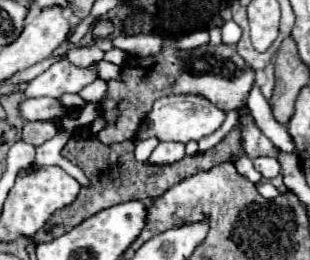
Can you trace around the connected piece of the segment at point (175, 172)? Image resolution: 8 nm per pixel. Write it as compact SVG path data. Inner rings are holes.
M238 127L232 129L220 145L212 147L210 151L206 153L198 153L194 157L184 157L180 163L174 163L174 165L148 165L148 163L138 163L132 155L132 141L124 141L124 143L116 143L116 145L104 145L100 143L98 139L68 139L68 143L64 145L62 149L62 155L72 161L74 165L78 165L86 177L90 179L90 187L84 187L78 195L78 199L56 211L52 215L52 219L46 223L44 229L40 229L34 237L34 243L44 243L44 241L52 241L64 233L68 233L70 229L74 229L76 225L80 225L84 219L96 215L98 211L106 209L106 207L112 207L112 205L118 205L118 203L126 203L126 201L132 201L132 199L138 199L138 201L150 201L150 199L156 199L160 197L166 189L170 189L172 185L180 183L182 179L198 173L198 171L204 171L204 169L212 169L214 165L218 163L224 163L224 161L236 161L238 157L242 157L242 147L240 147L240 135L238 135Z

